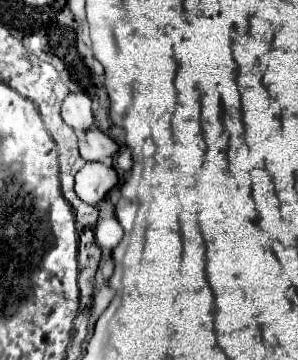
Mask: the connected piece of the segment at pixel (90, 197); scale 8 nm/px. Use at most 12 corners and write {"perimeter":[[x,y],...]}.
{"perimeter":[[87,163],[75,177],[75,193],[99,207],[119,183],[113,167]]}

